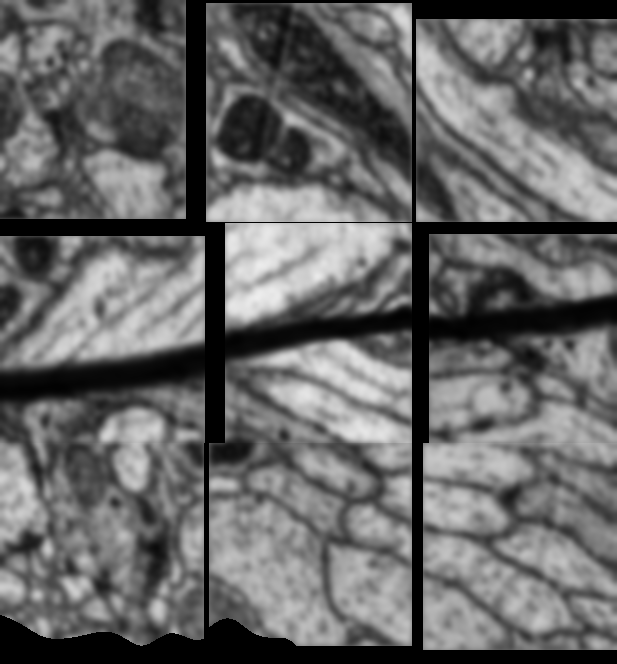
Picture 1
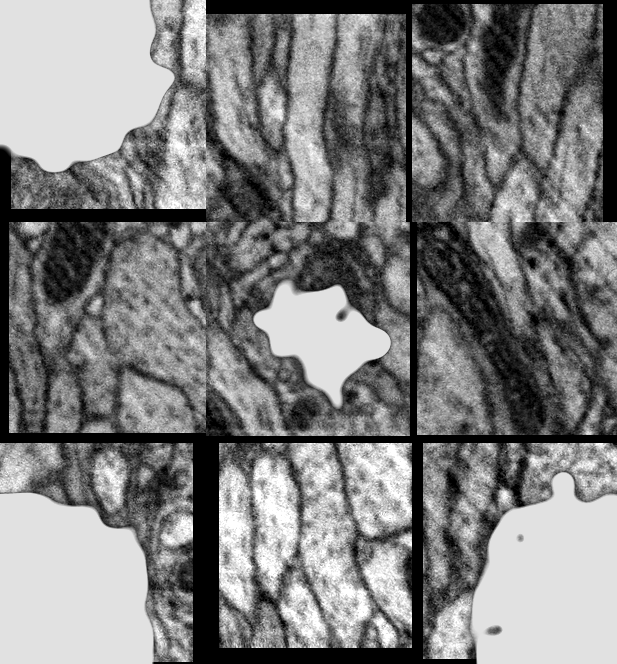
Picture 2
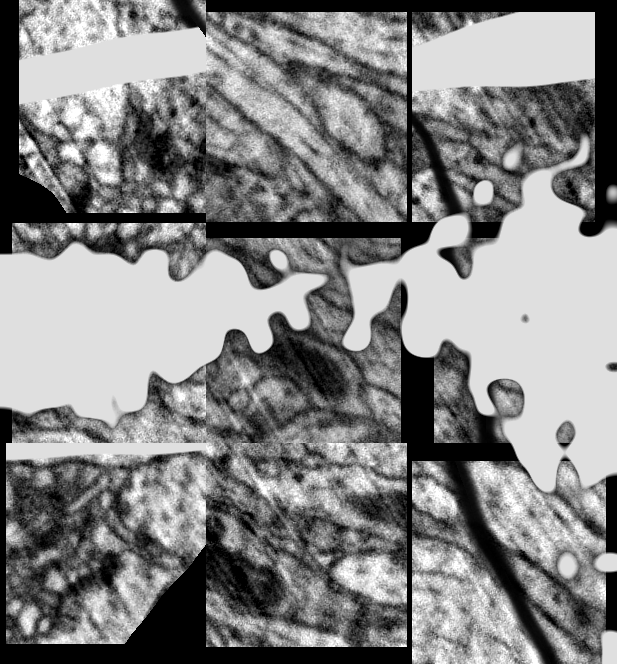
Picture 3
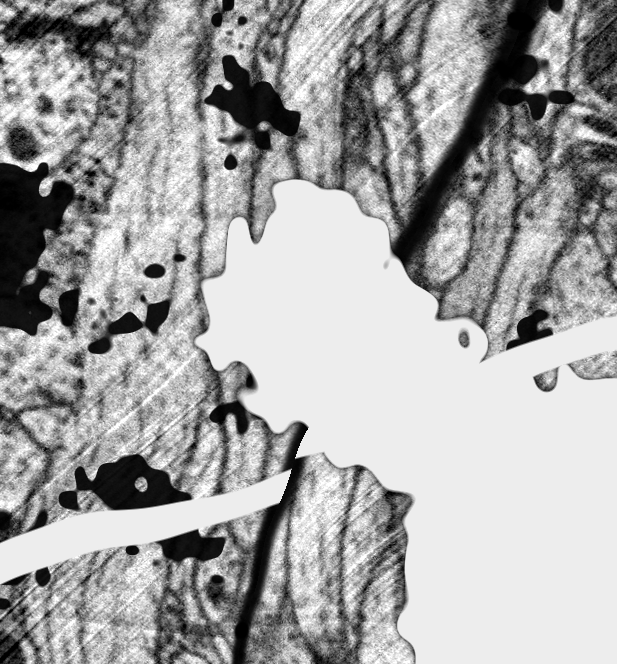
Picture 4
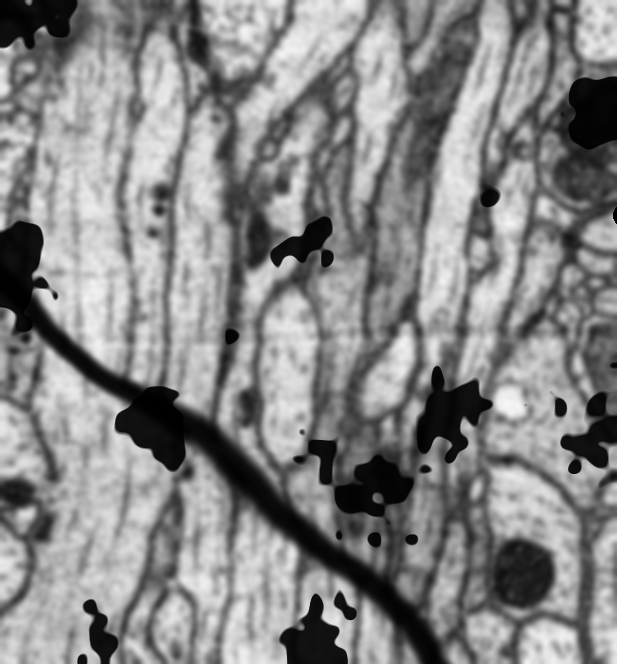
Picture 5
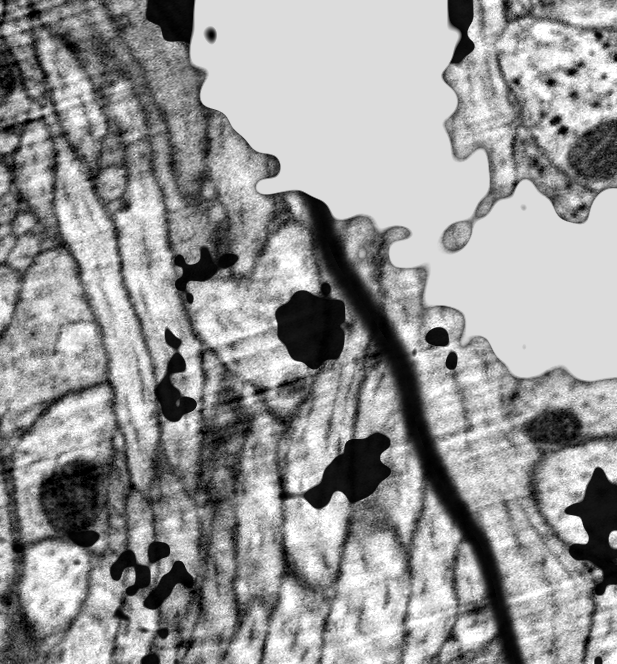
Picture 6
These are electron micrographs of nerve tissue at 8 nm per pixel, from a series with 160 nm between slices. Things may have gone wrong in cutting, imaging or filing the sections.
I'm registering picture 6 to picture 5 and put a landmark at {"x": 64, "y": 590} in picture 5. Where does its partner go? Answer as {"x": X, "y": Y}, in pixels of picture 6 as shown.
{"x": 525, "y": 535}

